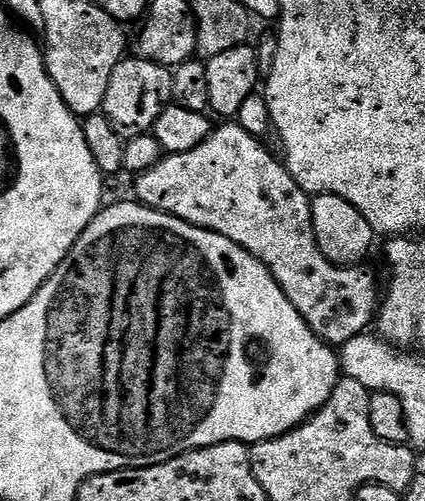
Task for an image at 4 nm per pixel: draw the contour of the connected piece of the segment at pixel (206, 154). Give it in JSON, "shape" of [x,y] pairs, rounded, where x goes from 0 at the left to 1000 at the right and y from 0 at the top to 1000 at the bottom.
{"shape":[[[539,242],[527,250],[513,251],[487,273],[487,281],[478,281],[478,289],[468,289],[459,297],[449,297],[440,305],[421,305],[419,309],[391,307],[376,321],[374,329],[365,329],[365,337],[355,337],[346,345],[320,351],[322,389],[320,403],[332,405],[341,413],[353,413],[367,421],[381,421],[395,429],[421,433],[431,441],[440,441],[449,449],[459,449],[468,457],[487,457],[515,465],[525,473],[534,473],[534,481],[553,481],[553,489],[562,489],[572,497],[581,497],[581,505],[591,505],[612,521],[638,545],[638,553],[647,553],[647,561],[656,569],[656,577],[666,577],[666,585],[675,585],[675,601],[685,601],[685,609],[694,609],[694,617],[704,617],[704,633],[713,633],[713,641],[722,641],[722,649],[736,663],[748,669],[758,681],[781,689],[786,695],[800,697],[809,693],[816,681],[826,681],[826,673],[838,669],[856,669],[871,659],[873,647],[885,639],[892,627],[892,573],[887,581],[887,557],[868,541],[856,541],[856,531],[800,533],[779,521],[769,521],[769,513],[760,513],[760,505],[751,497],[751,489],[741,481],[741,457],[736,455],[736,435],[732,433],[732,417],[736,407],[729,391],[711,381],[704,367],[685,353],[685,345],[673,337],[668,323],[659,315],[652,317],[621,293],[616,279],[595,271],[555,244]]]}

